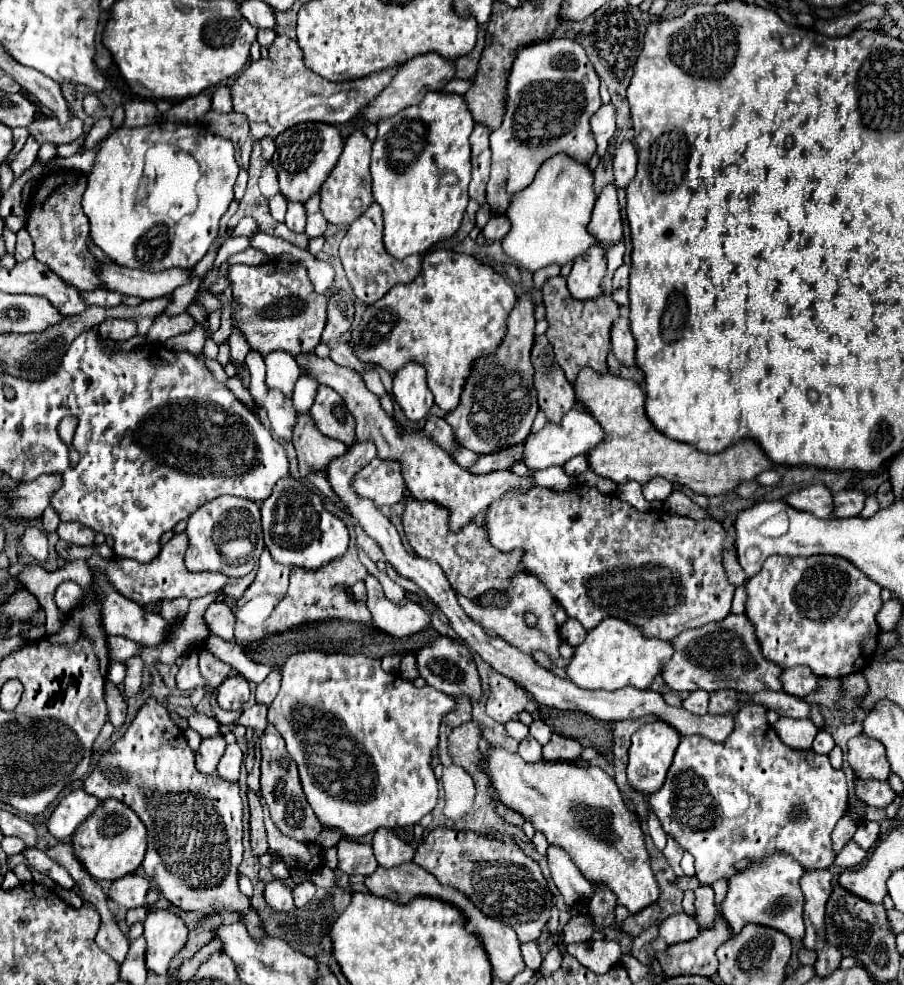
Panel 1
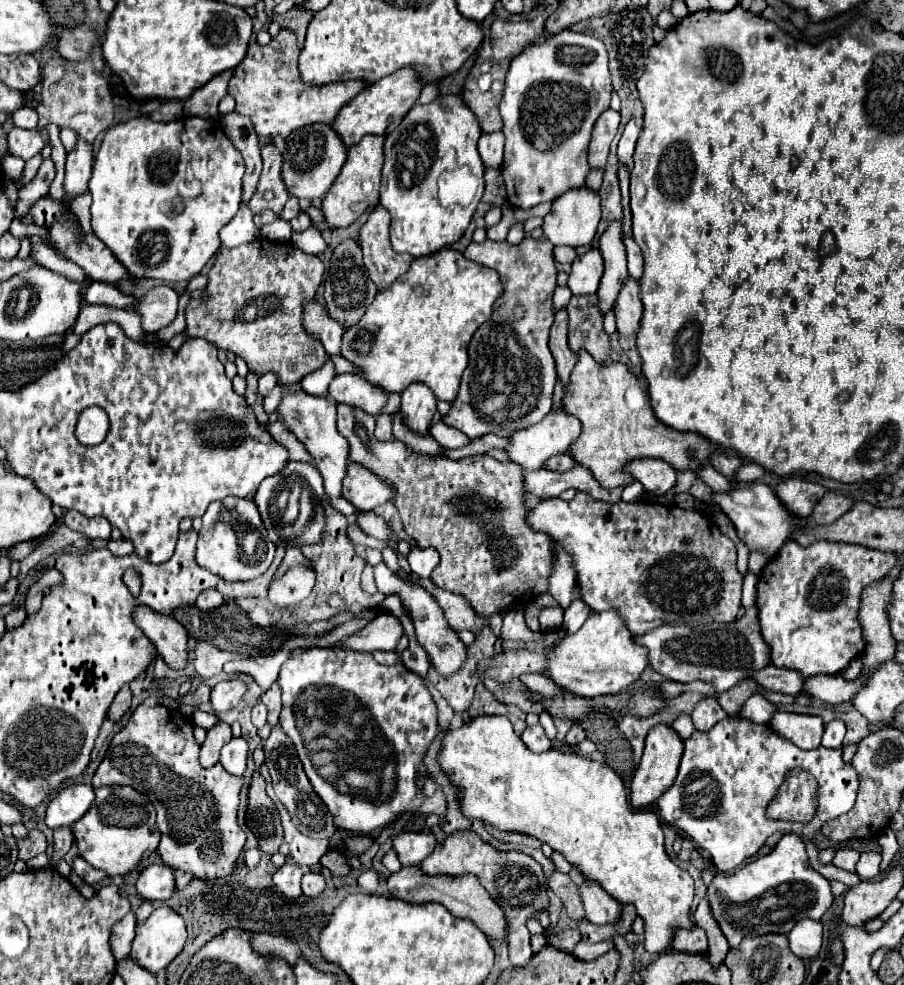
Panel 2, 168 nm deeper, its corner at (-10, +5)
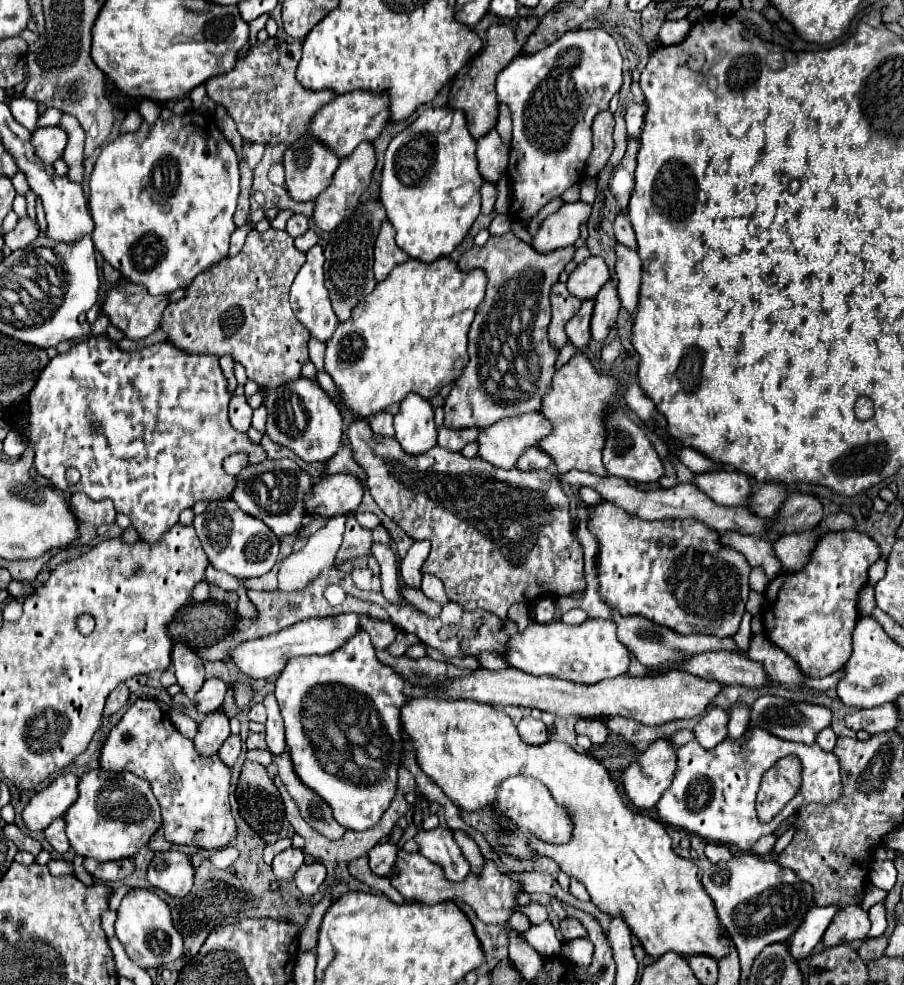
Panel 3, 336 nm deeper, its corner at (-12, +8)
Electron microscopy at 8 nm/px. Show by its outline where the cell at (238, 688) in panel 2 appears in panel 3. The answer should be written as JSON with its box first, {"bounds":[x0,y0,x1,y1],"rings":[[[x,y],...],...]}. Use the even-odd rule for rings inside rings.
{"bounds":[194,679,228,715],"rings":[[[208,679],[194,697],[196,711],[204,713],[204,715],[218,711],[222,707],[226,691],[228,691],[228,687],[222,679]]]}

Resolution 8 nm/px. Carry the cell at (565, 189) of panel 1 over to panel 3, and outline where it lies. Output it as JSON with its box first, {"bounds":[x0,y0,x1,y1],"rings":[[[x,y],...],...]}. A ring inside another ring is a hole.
{"bounds":[532,201,592,253],"rings":[[[582,201],[566,203],[558,213],[544,219],[532,239],[532,247],[536,247],[540,253],[548,253],[574,245],[580,237],[580,223],[590,217],[590,209],[592,207]]]}

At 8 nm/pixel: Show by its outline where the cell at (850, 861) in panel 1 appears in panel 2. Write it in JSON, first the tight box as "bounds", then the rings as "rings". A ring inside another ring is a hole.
{"bounds":[856,852,880,880],"rings":[[[862,852],[856,864],[856,874],[864,880],[876,878],[880,874],[880,852]]]}

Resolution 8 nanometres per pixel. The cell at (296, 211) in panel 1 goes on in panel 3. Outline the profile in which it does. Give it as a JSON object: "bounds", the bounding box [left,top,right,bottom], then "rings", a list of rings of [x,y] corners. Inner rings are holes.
{"bounds":[286,215,308,237],"rings":[[[292,215],[288,219],[288,225],[286,225],[286,233],[290,237],[298,237],[298,235],[304,235],[308,231],[308,217],[304,215]]]}

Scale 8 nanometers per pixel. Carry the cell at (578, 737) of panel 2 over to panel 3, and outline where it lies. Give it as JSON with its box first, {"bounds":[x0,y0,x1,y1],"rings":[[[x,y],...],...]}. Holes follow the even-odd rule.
{"bounds":[576,719,608,745],"rings":[[[580,719],[576,723],[576,733],[586,735],[592,741],[592,745],[604,745],[608,739],[608,727],[604,721],[598,719]]]}

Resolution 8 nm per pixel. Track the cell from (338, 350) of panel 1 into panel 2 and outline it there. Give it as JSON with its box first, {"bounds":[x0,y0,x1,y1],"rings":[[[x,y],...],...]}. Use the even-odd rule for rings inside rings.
{"bounds":[304,300,344,356],"rings":[[[316,300],[304,306],[304,326],[306,332],[314,334],[322,342],[328,356],[340,356],[344,328],[338,326],[338,322],[334,322],[332,318],[328,318]]]}

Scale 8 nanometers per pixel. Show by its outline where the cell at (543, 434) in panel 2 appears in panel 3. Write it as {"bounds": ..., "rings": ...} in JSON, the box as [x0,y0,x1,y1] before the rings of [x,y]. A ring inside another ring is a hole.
{"bounds":[476,413,552,469],"rings":[[[524,413],[512,419],[500,419],[484,429],[476,439],[478,457],[502,469],[512,469],[524,449],[536,445],[552,431],[550,423],[538,413]]]}

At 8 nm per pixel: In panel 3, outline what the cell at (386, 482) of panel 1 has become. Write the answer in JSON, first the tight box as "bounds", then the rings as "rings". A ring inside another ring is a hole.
{"bounds":[304,475,364,515],"rings":[[[328,475],[312,485],[312,491],[308,491],[308,499],[304,499],[304,507],[310,515],[348,515],[360,505],[362,491],[364,485],[354,475]]]}

